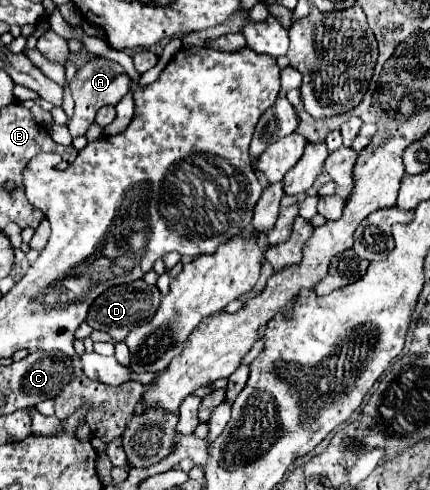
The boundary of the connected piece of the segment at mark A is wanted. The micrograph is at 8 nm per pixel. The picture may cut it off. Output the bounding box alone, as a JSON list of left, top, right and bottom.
[67,58,131,136]

